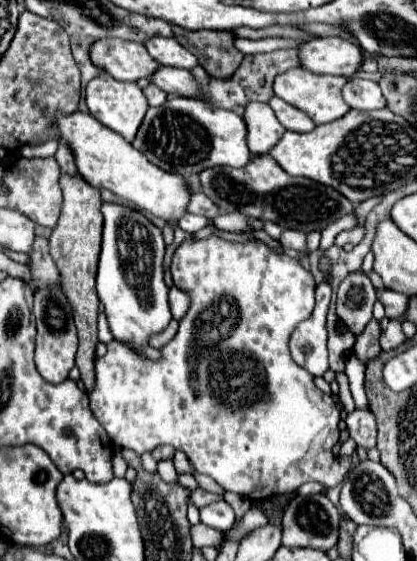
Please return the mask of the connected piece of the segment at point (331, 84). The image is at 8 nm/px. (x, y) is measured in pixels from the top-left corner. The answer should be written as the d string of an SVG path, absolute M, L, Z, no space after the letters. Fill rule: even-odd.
M294 67L288 69L286 73L280 73L274 79L274 93L276 97L284 99L286 103L290 103L292 107L298 107L300 111L304 111L306 115L310 115L310 119L320 125L320 123L330 123L340 119L350 107L346 105L346 101L342 99L342 87L346 83L346 77L336 77L336 75L316 75L304 67Z

